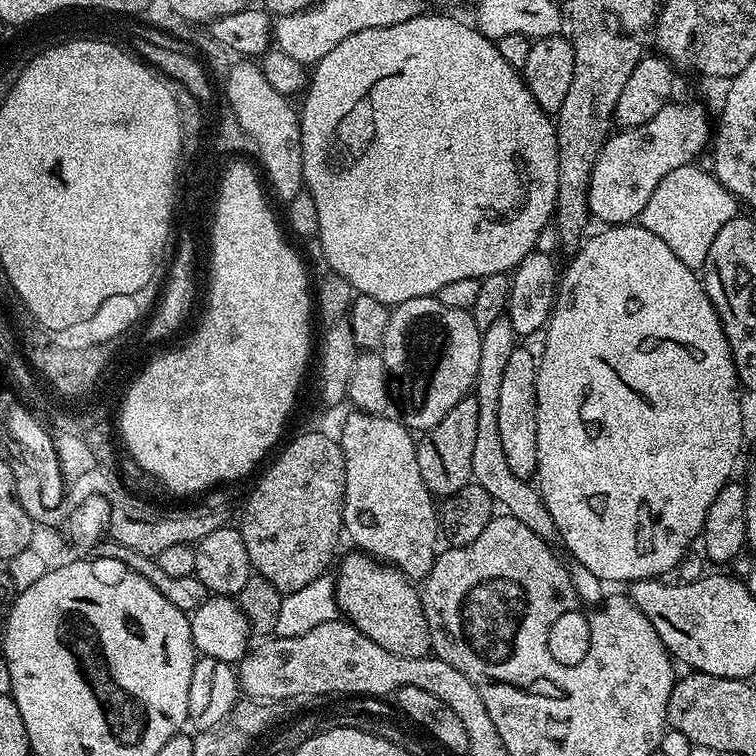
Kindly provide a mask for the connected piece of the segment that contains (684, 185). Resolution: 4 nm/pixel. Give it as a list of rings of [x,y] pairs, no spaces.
[[[695,163],[678,166],[678,170],[670,170],[662,182],[650,194],[650,202],[646,202],[646,210],[642,210],[639,223],[650,234],[658,234],[686,266],[693,270],[703,269],[706,254],[710,254],[710,242],[714,242],[714,234],[726,226],[738,214],[738,201],[716,180],[715,175],[707,167],[696,168]]]

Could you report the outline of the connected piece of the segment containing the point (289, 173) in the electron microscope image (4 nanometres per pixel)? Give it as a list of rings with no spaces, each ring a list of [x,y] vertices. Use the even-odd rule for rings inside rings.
[[[236,62],[240,64],[236,64],[232,69],[228,72],[228,85],[225,86],[224,92],[228,95],[228,104],[232,107],[230,110],[231,115],[235,117],[237,123],[240,124],[242,130],[249,136],[252,140],[255,151],[260,151],[260,160],[264,163],[264,172],[263,175],[266,177],[268,175],[268,180],[272,183],[272,188],[276,191],[276,196],[281,202],[287,202],[292,200],[295,196],[297,196],[300,191],[304,188],[304,171],[302,170],[302,146],[300,145],[300,117],[298,115],[297,109],[294,107],[292,109],[293,101],[289,99],[287,96],[283,96],[282,94],[278,94],[278,90],[274,90],[274,86],[270,86],[270,82],[266,82],[266,78],[264,77],[264,73],[260,71],[259,67],[255,63],[252,62]]]

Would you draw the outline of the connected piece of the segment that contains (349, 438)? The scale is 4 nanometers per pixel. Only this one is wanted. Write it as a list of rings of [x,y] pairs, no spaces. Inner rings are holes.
[[[353,411],[351,415],[338,433],[340,449],[346,462],[343,531],[365,556],[392,565],[413,582],[423,581],[438,555],[438,504],[422,482],[413,433],[399,419],[391,420],[388,414],[371,416],[369,412]]]

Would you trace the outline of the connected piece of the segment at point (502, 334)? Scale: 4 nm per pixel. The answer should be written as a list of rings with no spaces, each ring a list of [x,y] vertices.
[[[501,322],[484,328],[480,334],[480,341],[482,342],[482,354],[478,354],[478,374],[474,385],[474,395],[478,402],[478,430],[474,437],[474,450],[470,461],[473,481],[478,486],[482,486],[482,490],[486,490],[486,494],[490,494],[492,501],[499,507],[501,504],[504,507],[501,509],[507,515],[518,518],[518,522],[522,522],[522,526],[534,530],[534,534],[538,534],[538,538],[542,538],[547,544],[559,545],[561,543],[560,531],[558,526],[554,526],[554,518],[550,518],[550,510],[546,510],[544,499],[533,485],[531,488],[528,480],[518,478],[514,474],[514,470],[510,470],[510,465],[506,463],[506,454],[502,454],[502,438],[498,438],[498,389],[502,387],[502,373],[506,370],[506,361],[510,359],[513,350],[518,347],[516,331],[506,322]]]

